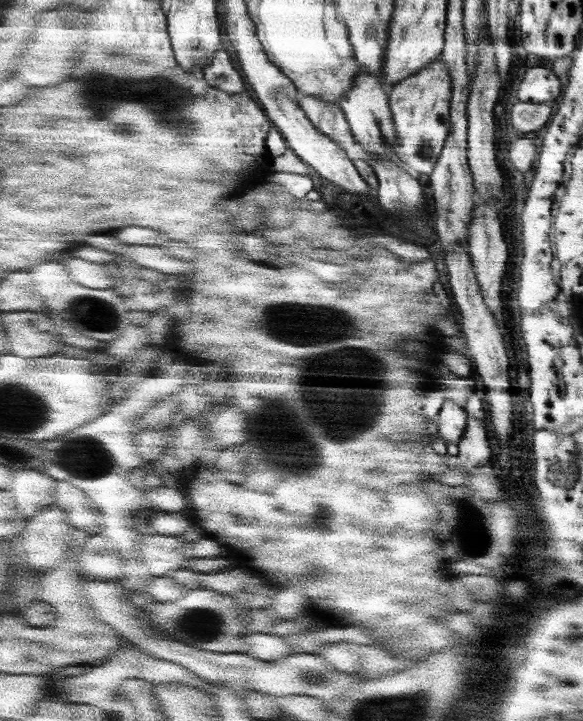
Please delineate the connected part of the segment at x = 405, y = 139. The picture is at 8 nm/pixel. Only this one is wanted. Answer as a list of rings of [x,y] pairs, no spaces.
[[[439,57],[412,76],[389,87],[389,110],[396,131],[396,155],[406,166],[429,175],[440,157],[450,132],[452,78]]]

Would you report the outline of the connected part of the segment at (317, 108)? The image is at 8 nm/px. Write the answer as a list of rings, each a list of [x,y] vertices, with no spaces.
[[[306,96],[300,100],[300,107],[317,130],[333,138],[342,148],[356,144],[345,114],[338,104]]]

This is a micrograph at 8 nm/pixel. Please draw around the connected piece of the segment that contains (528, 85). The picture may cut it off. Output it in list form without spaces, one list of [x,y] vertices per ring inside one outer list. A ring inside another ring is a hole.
[[[534,66],[522,78],[516,94],[522,102],[548,102],[560,96],[560,82],[552,70]]]

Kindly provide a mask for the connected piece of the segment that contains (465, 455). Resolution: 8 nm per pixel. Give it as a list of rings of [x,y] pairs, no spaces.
[[[472,416],[468,418],[464,436],[457,444],[460,471],[470,471],[478,464],[490,463],[492,450],[490,450],[486,432],[488,428],[484,426],[482,420],[472,418]]]

